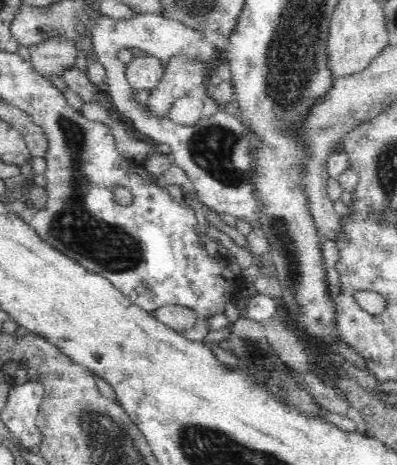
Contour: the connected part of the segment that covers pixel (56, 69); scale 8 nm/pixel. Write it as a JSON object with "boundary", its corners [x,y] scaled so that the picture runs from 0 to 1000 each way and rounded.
{"boundary":[[[128,84],[73,103],[83,151],[108,166],[156,166],[166,146],[191,138],[196,103],[171,88]]]}

